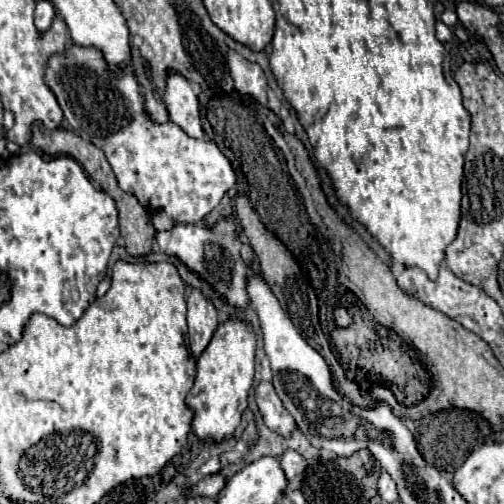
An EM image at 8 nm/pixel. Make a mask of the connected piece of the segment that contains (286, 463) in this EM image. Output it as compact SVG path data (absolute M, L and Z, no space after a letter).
M284 451L280 455L280 465L282 465L282 471L286 475L286 487L284 487L284 495L292 493L294 489L300 489L300 481L302 481L302 475L304 475L304 469L306 469L306 461L300 453L296 451Z

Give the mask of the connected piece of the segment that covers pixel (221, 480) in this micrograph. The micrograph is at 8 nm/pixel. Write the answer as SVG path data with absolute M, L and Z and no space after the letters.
M212 473L208 477L204 477L194 489L192 493L196 495L204 495L204 497L216 497L218 491L226 485L226 477L222 473Z

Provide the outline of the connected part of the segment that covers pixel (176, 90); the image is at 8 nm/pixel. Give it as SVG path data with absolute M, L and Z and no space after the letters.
M178 73L168 75L166 87L166 107L170 121L182 127L182 131L192 139L202 139L202 121L200 121L200 107L198 95L194 93L190 81L182 79Z

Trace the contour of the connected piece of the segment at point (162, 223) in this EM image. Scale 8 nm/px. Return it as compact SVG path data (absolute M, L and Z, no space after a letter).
M154 213L152 215L152 223L154 223L154 227L158 231L170 231L174 227L174 221L168 215L164 215L164 213Z

